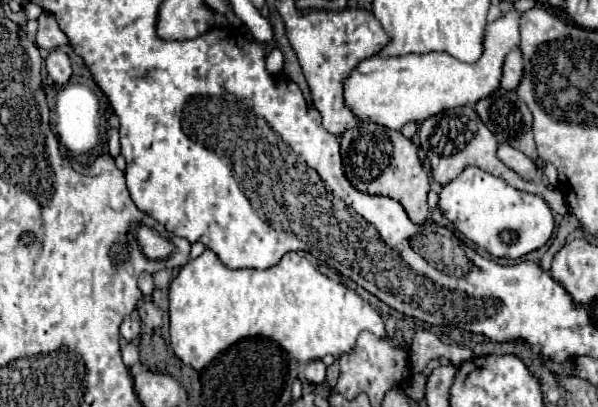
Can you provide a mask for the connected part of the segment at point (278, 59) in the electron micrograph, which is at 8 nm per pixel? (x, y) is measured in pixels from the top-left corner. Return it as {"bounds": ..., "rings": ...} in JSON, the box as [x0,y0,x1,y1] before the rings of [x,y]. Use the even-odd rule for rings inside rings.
{"bounds":[266,46,284,76],"rings":[[[274,46],[266,58],[266,70],[274,76],[274,74],[280,74],[282,72],[282,66],[284,66],[284,56],[280,52],[278,46]]]}

